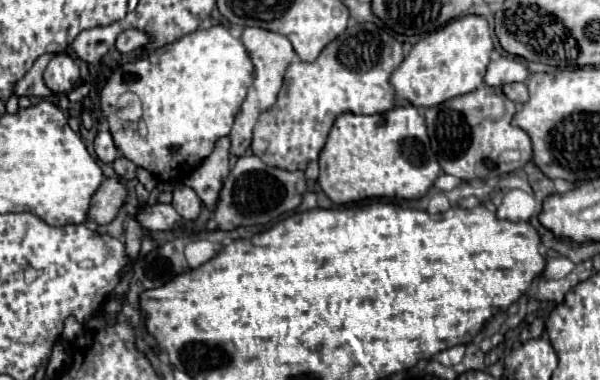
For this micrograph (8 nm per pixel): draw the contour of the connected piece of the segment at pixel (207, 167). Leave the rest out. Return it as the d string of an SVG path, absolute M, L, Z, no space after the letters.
M223 137L211 157L207 157L191 175L189 187L195 189L199 199L207 209L215 209L219 199L219 189L223 187L229 175L229 139Z

